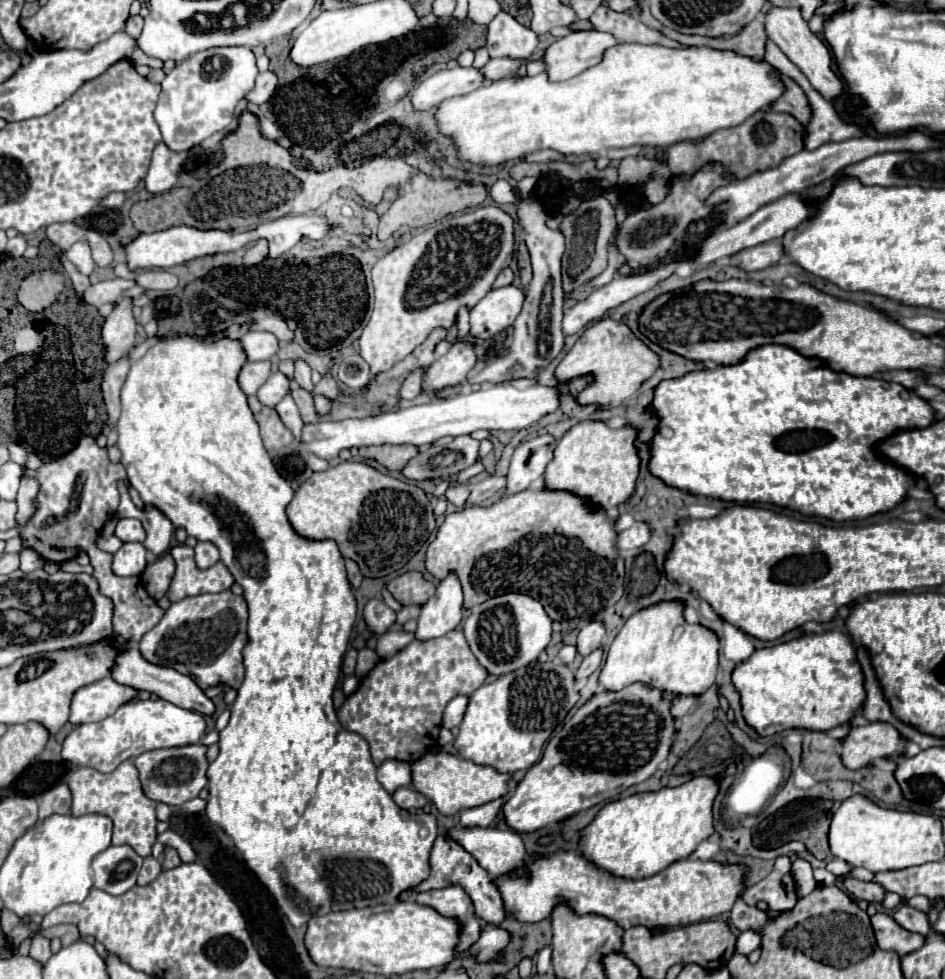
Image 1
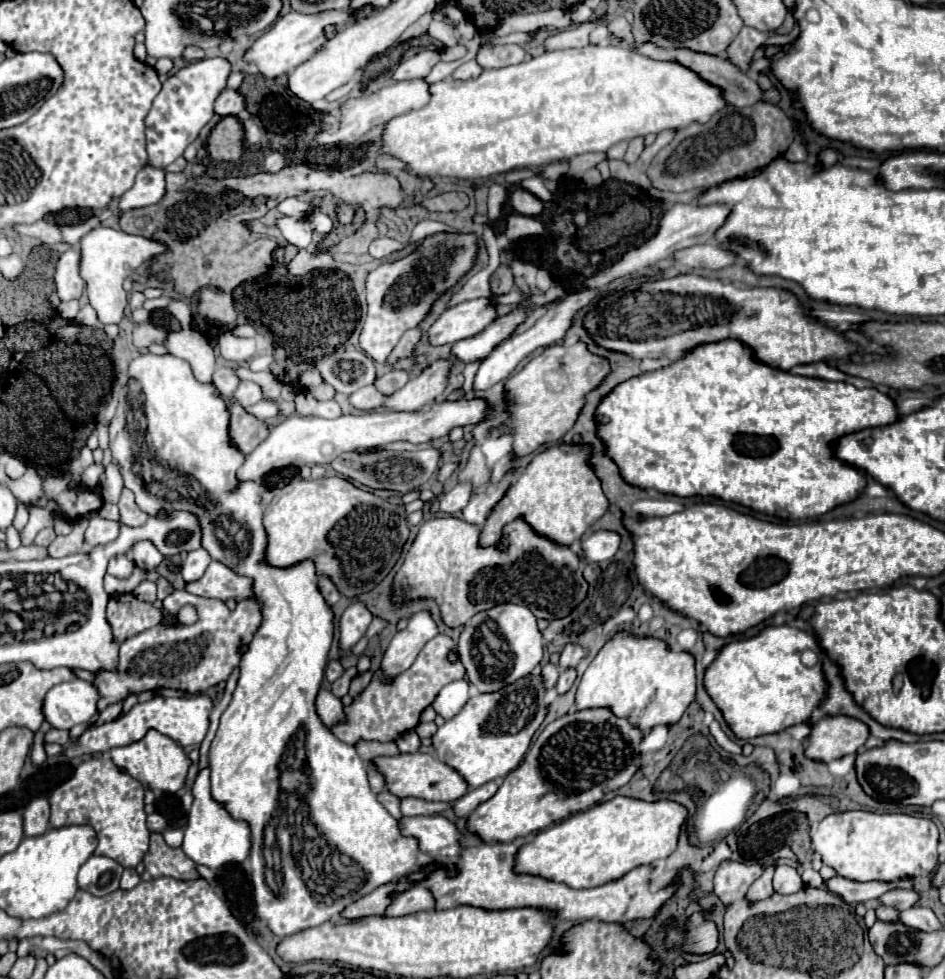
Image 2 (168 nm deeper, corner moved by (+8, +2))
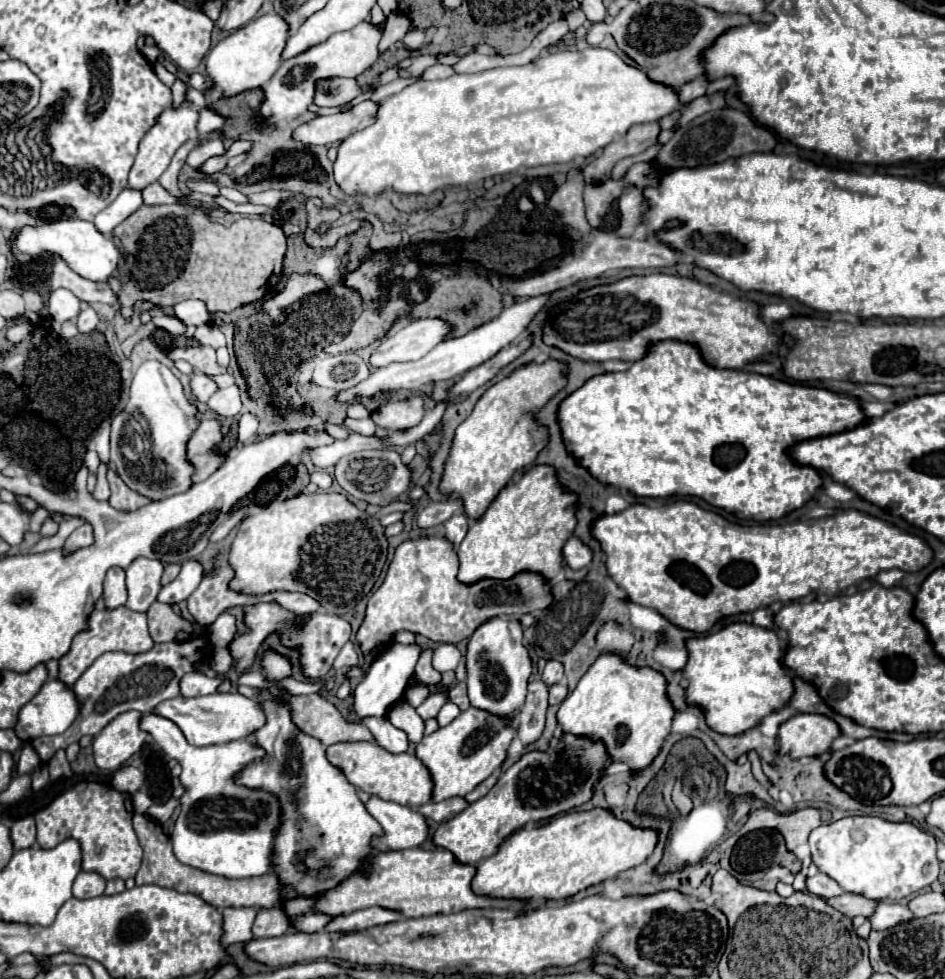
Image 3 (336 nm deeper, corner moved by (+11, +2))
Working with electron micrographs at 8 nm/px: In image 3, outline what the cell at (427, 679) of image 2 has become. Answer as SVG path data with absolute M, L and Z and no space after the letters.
M426 648L426 650L422 650L418 664L416 664L416 670L414 670L414 684L436 686L440 682L442 682L442 674L432 668L432 650Z

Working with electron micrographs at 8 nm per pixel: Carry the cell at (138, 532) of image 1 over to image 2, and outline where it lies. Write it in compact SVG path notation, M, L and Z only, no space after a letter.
M101 516L93 518L85 530L85 542L89 546L99 546L99 544L107 544L107 542L113 542L119 534L119 526L117 522L111 522L111 520L105 520Z

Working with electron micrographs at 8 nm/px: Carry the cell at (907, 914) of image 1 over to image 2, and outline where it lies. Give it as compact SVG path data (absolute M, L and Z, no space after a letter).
M877 906L875 912L877 912L877 920L885 920L885 922L897 922L897 920L899 920L899 914L897 914L895 908Z

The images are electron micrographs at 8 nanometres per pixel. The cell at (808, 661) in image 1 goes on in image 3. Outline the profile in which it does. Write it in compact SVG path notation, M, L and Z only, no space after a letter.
M738 622L708 636L692 638L686 646L690 658L682 672L690 680L686 688L688 704L698 706L708 726L720 734L748 732L794 696L794 682L782 662L786 648L774 630Z

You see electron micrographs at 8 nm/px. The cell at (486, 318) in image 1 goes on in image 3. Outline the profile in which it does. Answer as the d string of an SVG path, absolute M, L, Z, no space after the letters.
M442 318L416 320L382 342L380 348L370 356L370 364L376 368L384 368L390 362L418 360L442 340L446 340L452 330L454 326Z

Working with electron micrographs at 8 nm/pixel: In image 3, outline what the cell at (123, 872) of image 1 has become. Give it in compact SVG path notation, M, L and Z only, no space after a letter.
M80 872L74 880L72 894L74 898L96 898L102 896L106 890L106 878L98 872Z

